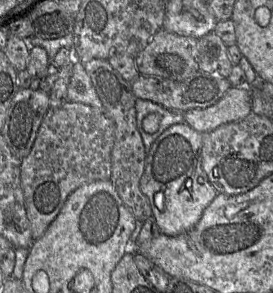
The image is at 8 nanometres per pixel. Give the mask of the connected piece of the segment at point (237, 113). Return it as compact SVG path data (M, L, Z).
M230 87L213 105L190 109L183 113L184 121L199 133L244 119L251 112L250 88Z

